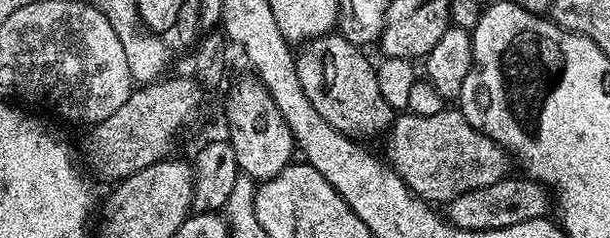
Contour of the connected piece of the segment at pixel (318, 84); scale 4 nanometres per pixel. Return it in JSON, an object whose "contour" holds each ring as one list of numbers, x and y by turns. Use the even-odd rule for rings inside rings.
{"contour":[[326,34,302,43,296,53,299,83,303,86,303,94,307,94,311,106,319,110,319,118,335,126,335,130,339,130,343,135,354,138,377,136,380,132,381,135,388,133,389,126,395,119,395,109,387,106,383,94,379,91,379,78,374,61,369,61,361,52,364,51,358,45,347,42,339,34]]}

